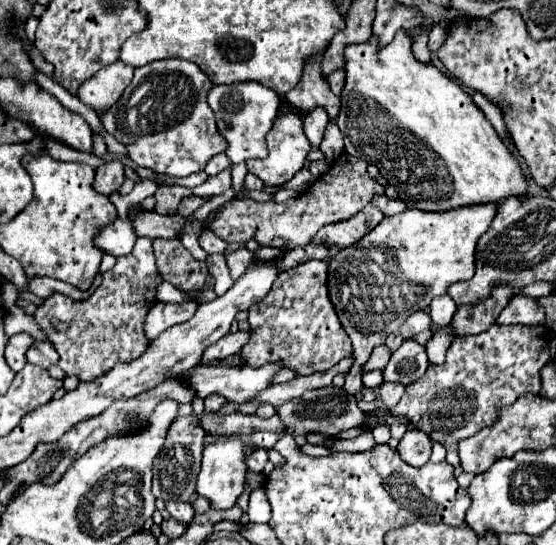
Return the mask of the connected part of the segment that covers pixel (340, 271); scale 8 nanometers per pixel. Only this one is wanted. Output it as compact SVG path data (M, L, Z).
M471 206L449 212L405 210L385 218L359 242L329 258L329 300L355 350L353 366L343 386L349 394L363 390L363 364L369 360L373 348L397 332L411 312L427 308L431 300L443 296L451 284L473 278L475 246L479 236L487 232L495 210L497 206Z

